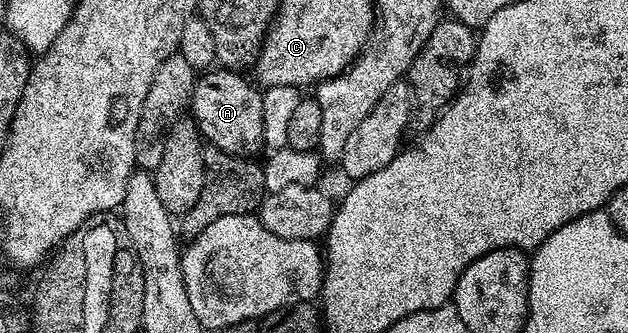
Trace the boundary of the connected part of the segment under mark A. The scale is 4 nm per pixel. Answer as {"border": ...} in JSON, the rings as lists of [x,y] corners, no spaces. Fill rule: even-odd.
{"border":[[[212,68],[201,73],[196,83],[192,85],[190,118],[200,129],[200,137],[207,145],[216,146],[227,154],[256,156],[264,146],[262,128],[264,96],[251,81],[248,83],[244,76],[243,73],[227,68]]]}

